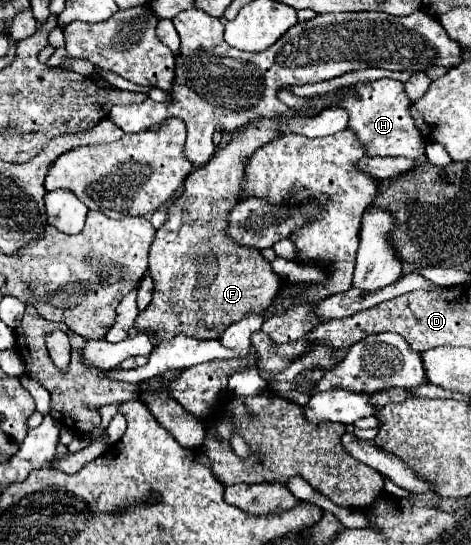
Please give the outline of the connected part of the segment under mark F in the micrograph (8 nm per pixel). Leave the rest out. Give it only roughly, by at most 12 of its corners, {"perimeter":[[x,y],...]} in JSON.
{"perimeter":[[246,126],[186,178],[150,248],[138,332],[218,340],[262,314],[280,276],[234,246],[246,160],[278,134]]}

